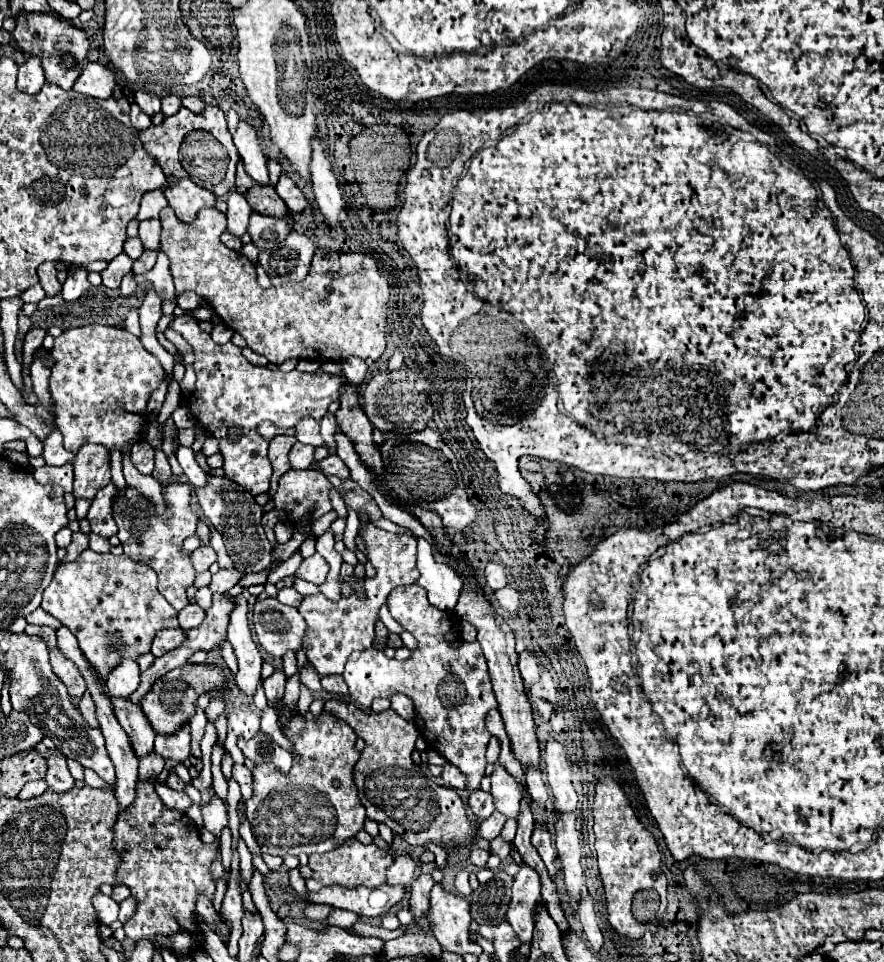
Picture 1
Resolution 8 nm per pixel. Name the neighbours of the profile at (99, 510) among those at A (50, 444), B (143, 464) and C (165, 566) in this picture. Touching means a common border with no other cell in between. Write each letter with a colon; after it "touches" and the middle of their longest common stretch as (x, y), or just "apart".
A: apart
B: apart
C: touches (113, 512)

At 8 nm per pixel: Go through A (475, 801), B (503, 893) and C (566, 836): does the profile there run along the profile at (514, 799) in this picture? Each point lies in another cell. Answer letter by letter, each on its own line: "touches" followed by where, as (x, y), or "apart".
A: touches (493, 802)
B: apart
C: apart

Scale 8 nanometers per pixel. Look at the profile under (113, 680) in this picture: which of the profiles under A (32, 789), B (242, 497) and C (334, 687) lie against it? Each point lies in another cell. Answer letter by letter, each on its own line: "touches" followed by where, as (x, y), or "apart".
A: apart
B: apart
C: apart

